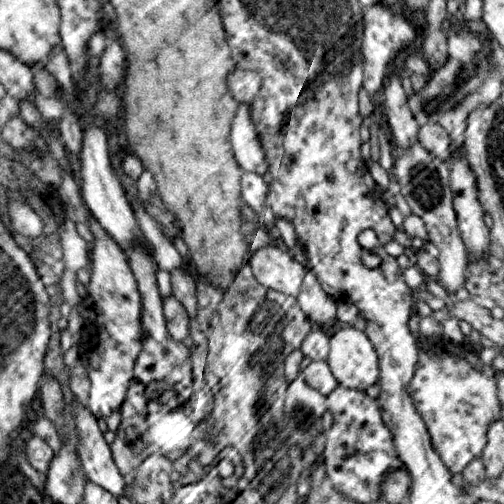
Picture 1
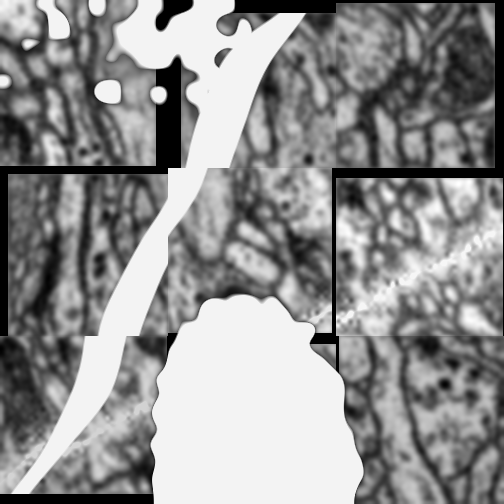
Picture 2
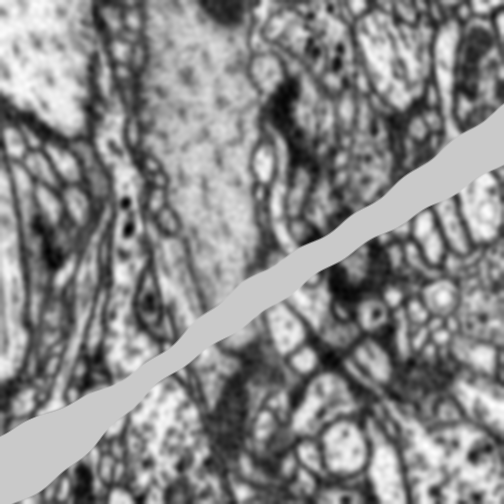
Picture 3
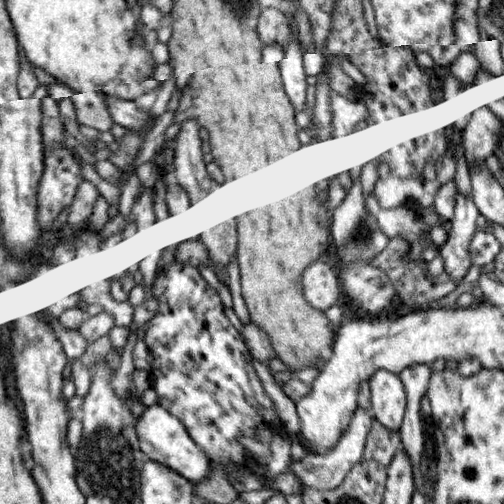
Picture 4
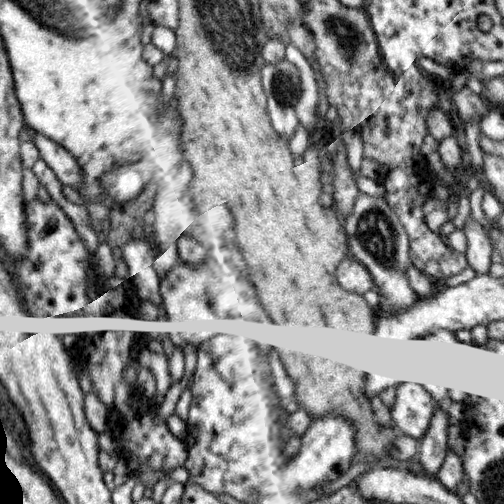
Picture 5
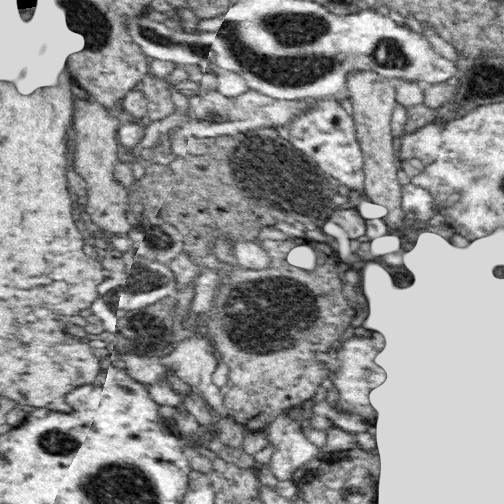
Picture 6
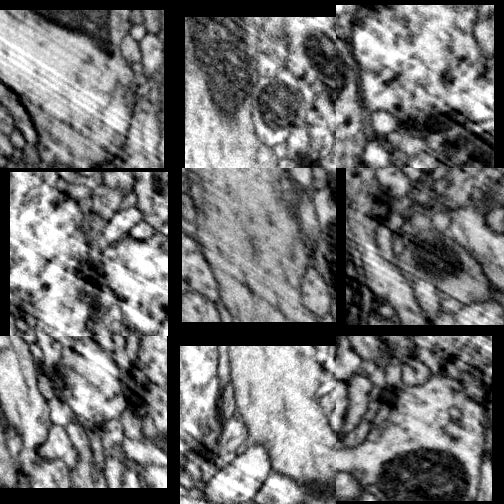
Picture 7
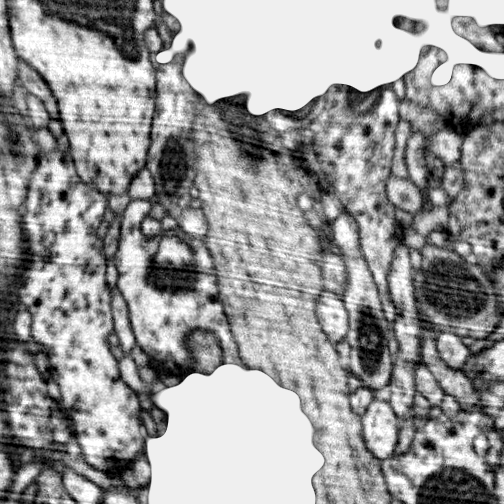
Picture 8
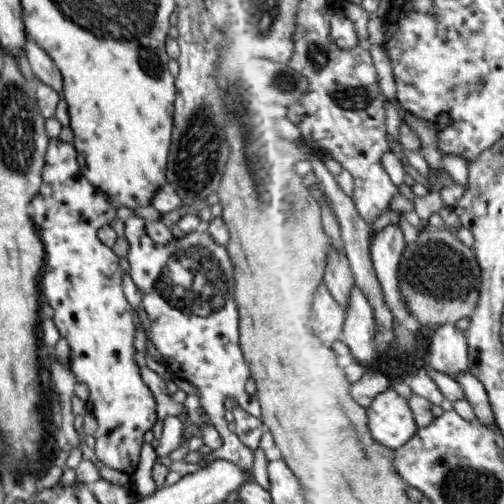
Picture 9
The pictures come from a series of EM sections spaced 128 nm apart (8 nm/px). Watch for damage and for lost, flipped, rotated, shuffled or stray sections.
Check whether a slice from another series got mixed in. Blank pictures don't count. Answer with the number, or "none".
6

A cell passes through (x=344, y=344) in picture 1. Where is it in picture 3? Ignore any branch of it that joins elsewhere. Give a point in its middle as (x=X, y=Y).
(x=344, y=446)

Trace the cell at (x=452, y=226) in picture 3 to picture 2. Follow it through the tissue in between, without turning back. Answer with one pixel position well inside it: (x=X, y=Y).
(x=415, y=141)

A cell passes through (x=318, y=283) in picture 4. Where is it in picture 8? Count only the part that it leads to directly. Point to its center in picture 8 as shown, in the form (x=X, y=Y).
(x=332, y=314)

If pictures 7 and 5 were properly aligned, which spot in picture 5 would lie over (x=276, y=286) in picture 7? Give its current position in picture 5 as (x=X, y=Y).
(x=320, y=278)

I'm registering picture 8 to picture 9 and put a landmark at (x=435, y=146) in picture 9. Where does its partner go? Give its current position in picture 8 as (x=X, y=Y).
(x=436, y=141)

